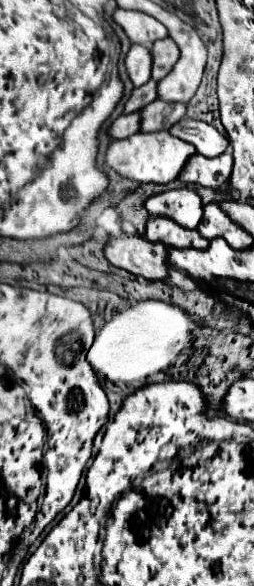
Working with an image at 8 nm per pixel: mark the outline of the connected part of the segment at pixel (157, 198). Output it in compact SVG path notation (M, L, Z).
M190 188L164 190L160 194L154 194L144 202L144 208L152 216L164 214L176 220L184 228L196 228L202 218L202 200Z

